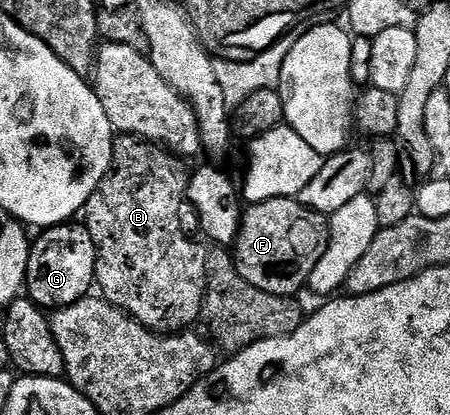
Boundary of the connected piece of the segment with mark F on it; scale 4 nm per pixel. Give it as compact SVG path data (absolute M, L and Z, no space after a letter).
M281 197L267 201L254 201L245 206L242 214L242 226L238 239L232 246L234 268L252 287L268 291L268 295L277 297L294 297L301 289L307 288L312 270L320 263L320 255L330 247L330 222L327 214L312 211L295 198Z

